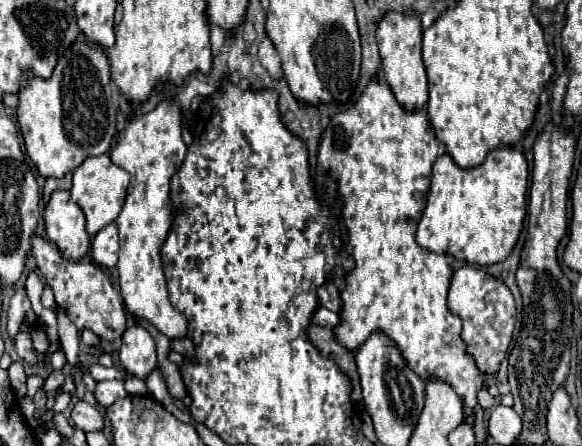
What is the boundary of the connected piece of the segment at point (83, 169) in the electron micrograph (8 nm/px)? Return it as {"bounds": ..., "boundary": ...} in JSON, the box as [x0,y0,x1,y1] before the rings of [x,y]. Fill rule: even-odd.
{"bounds":[71,154,131,236],"boundary":[[[99,154],[85,158],[75,170],[73,170],[73,188],[71,188],[71,198],[81,206],[81,210],[87,216],[87,234],[95,236],[101,228],[111,224],[117,214],[121,212],[121,204],[125,198],[125,192],[129,188],[131,176],[127,170],[115,166],[109,158],[109,154]]]}

